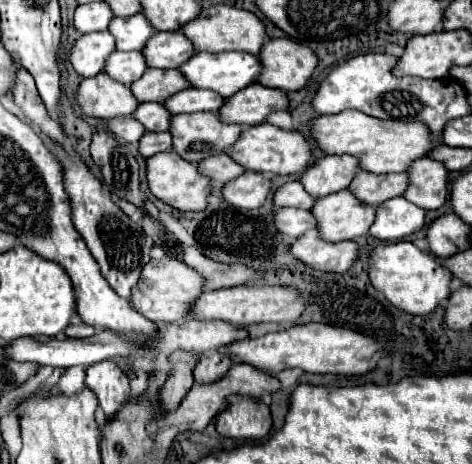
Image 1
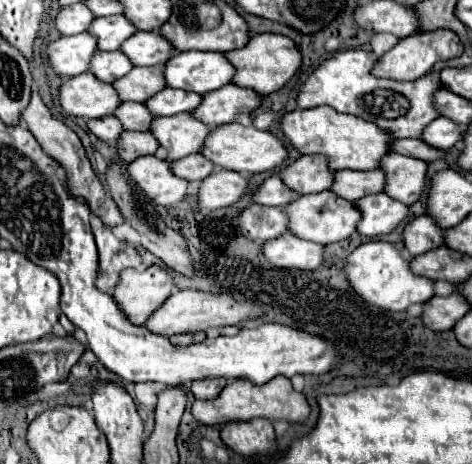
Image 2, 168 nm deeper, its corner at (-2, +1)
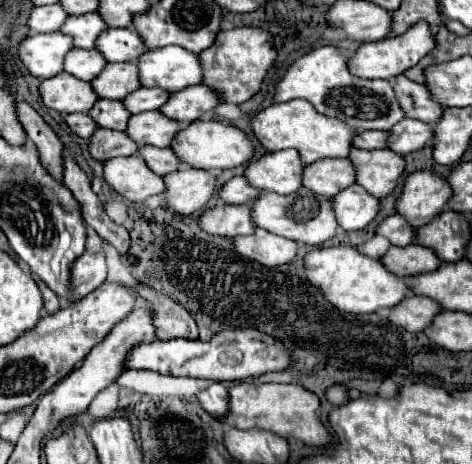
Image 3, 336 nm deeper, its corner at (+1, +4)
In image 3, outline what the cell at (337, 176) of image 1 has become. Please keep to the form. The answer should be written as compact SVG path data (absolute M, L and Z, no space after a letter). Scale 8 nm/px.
M282 149L266 153L258 161L250 163L246 169L246 179L250 185L262 191L274 191L280 195L290 195L302 187L302 159L294 149Z

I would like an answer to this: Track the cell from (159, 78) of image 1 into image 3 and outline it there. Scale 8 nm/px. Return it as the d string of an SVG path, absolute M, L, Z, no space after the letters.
M108 63L106 69L92 81L92 89L102 99L124 99L136 91L138 83L138 65L136 63Z

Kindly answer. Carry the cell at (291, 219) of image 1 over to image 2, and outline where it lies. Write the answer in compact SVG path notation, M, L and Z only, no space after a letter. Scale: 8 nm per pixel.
M259 204L247 206L239 214L239 230L249 240L271 240L287 230L283 208L265 208Z

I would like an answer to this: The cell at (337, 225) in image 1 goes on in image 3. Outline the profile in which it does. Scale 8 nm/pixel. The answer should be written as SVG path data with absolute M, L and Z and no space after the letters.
M302 187L294 195L274 195L274 193L264 193L256 199L252 207L252 217L254 223L274 235L292 239L292 241L302 241L306 245L322 245L328 239L336 235L338 221L334 219L334 209L330 207L332 199L324 195L314 195L314 191Z

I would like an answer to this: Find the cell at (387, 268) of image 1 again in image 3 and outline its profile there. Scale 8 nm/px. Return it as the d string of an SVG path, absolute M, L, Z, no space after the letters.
M352 245L318 247L304 257L304 265L308 281L318 287L336 309L346 313L374 313L378 307L390 309L412 293L406 281L390 273L380 259L360 253L358 247Z

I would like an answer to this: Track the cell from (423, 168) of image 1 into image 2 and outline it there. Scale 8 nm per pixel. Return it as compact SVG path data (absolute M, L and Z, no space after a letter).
M385 154L379 160L379 170L385 172L383 192L403 204L413 204L423 192L423 178L427 172L427 162L409 158L403 154Z

